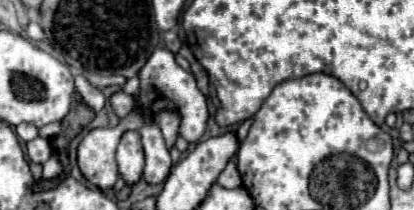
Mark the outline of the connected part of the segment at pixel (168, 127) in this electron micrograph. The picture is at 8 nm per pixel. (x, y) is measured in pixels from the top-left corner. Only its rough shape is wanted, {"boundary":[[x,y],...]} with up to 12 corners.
{"boundary":[[162,110],[152,120],[162,130],[166,146],[172,148],[180,114]]}

